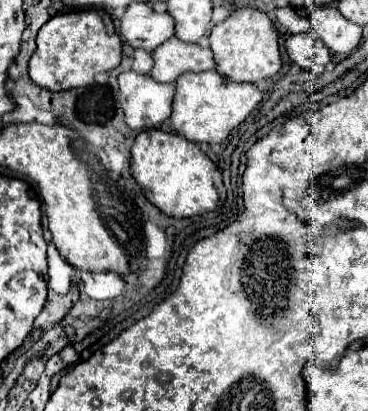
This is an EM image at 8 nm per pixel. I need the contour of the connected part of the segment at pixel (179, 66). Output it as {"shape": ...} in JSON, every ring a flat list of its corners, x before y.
{"shape":[[169,38,167,42,163,42,161,46,157,46,153,52,153,68,151,68,151,78,155,82,175,82,181,74,185,72,205,72,215,68,213,62,213,52,211,48,201,48,199,44,185,44,179,38]]}

